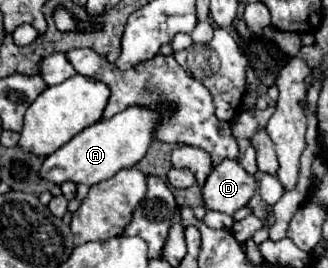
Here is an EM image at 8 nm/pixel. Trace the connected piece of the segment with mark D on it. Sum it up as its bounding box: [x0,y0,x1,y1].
[201,160,257,214]

